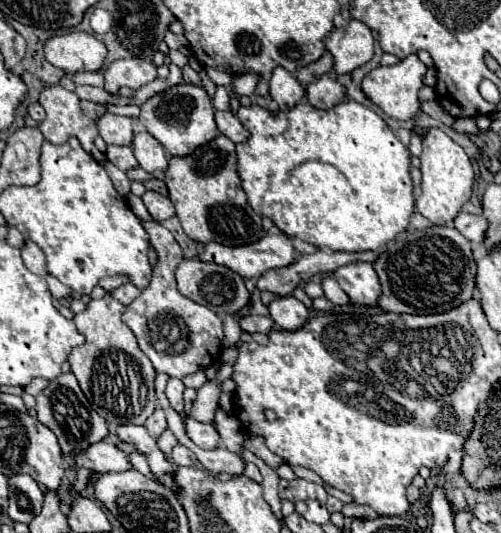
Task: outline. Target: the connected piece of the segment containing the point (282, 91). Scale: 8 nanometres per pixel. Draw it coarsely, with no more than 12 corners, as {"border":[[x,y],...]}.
{"border":[[277,68],[269,94],[279,110],[305,98],[305,86],[287,70]]}

